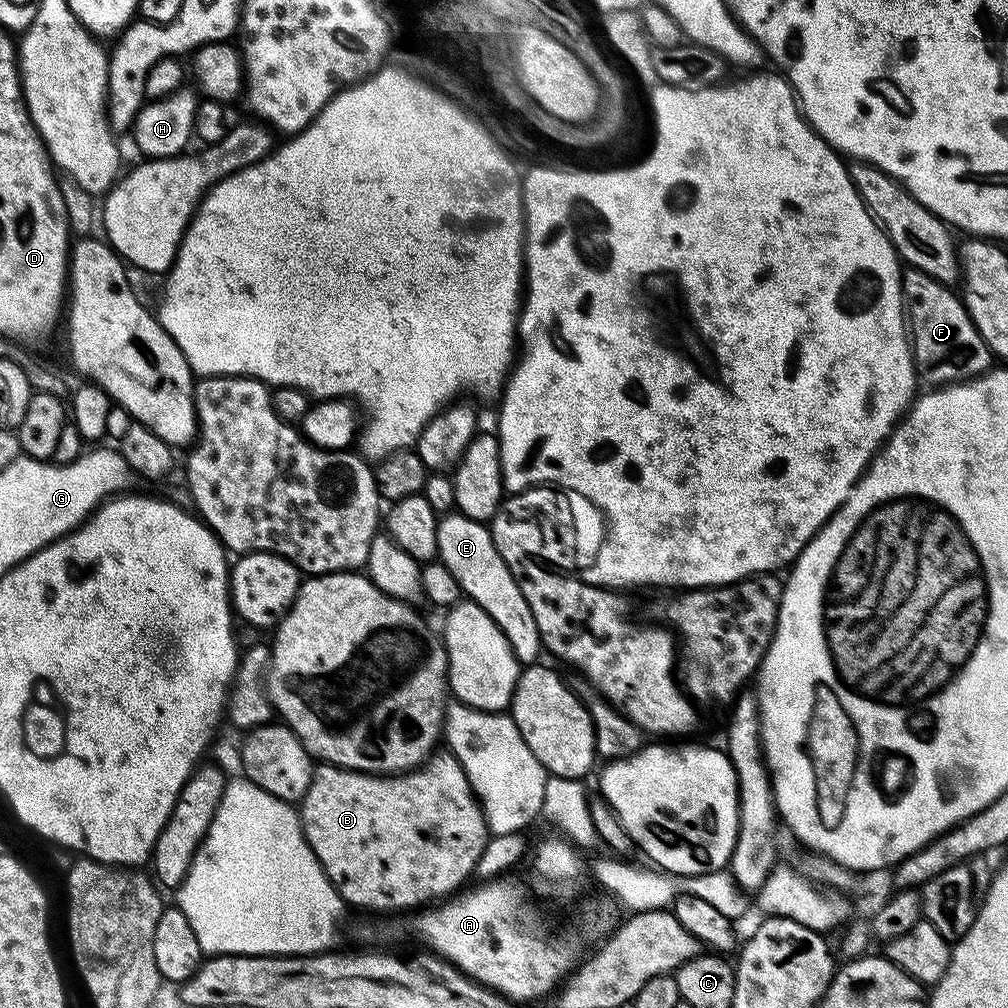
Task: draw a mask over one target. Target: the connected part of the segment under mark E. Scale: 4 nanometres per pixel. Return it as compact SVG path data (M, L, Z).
M459 510L453 511L453 516L441 515L438 520L438 560L457 580L461 593L491 616L507 638L516 660L524 666L533 665L539 661L538 654L542 652L540 631L526 602L525 589L509 570L492 533L487 523L472 520Z

